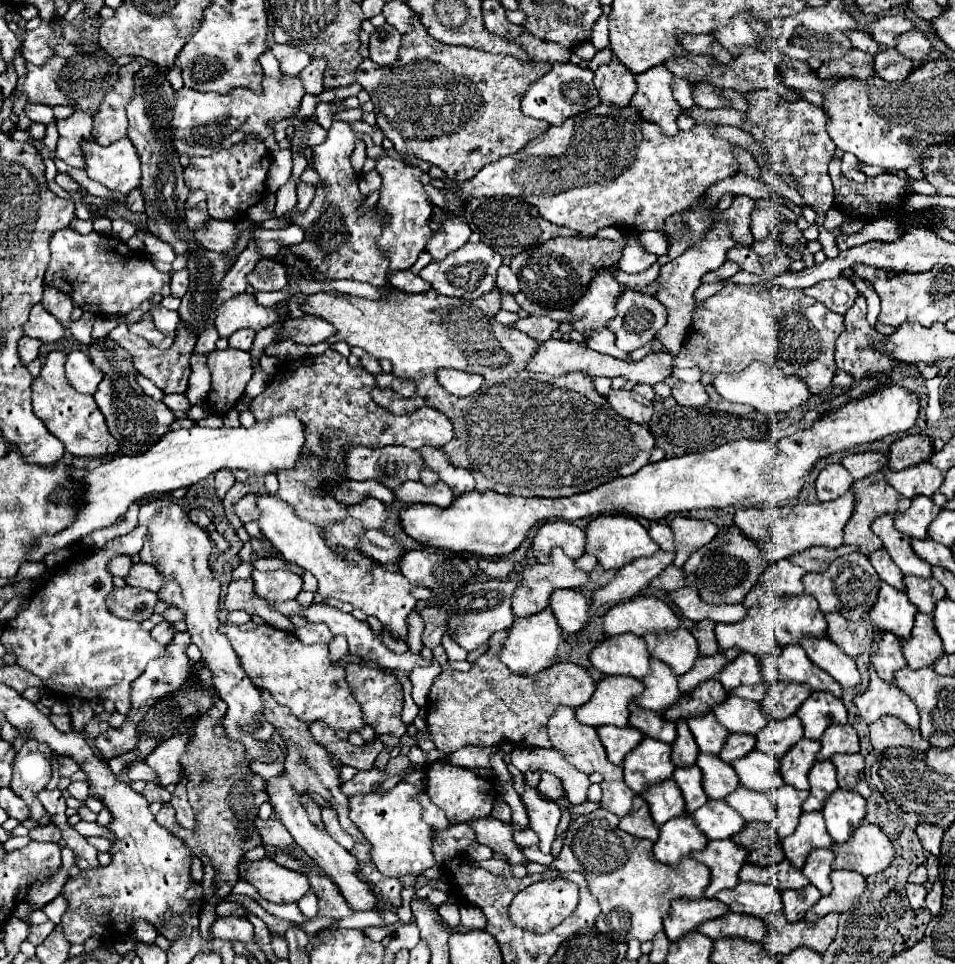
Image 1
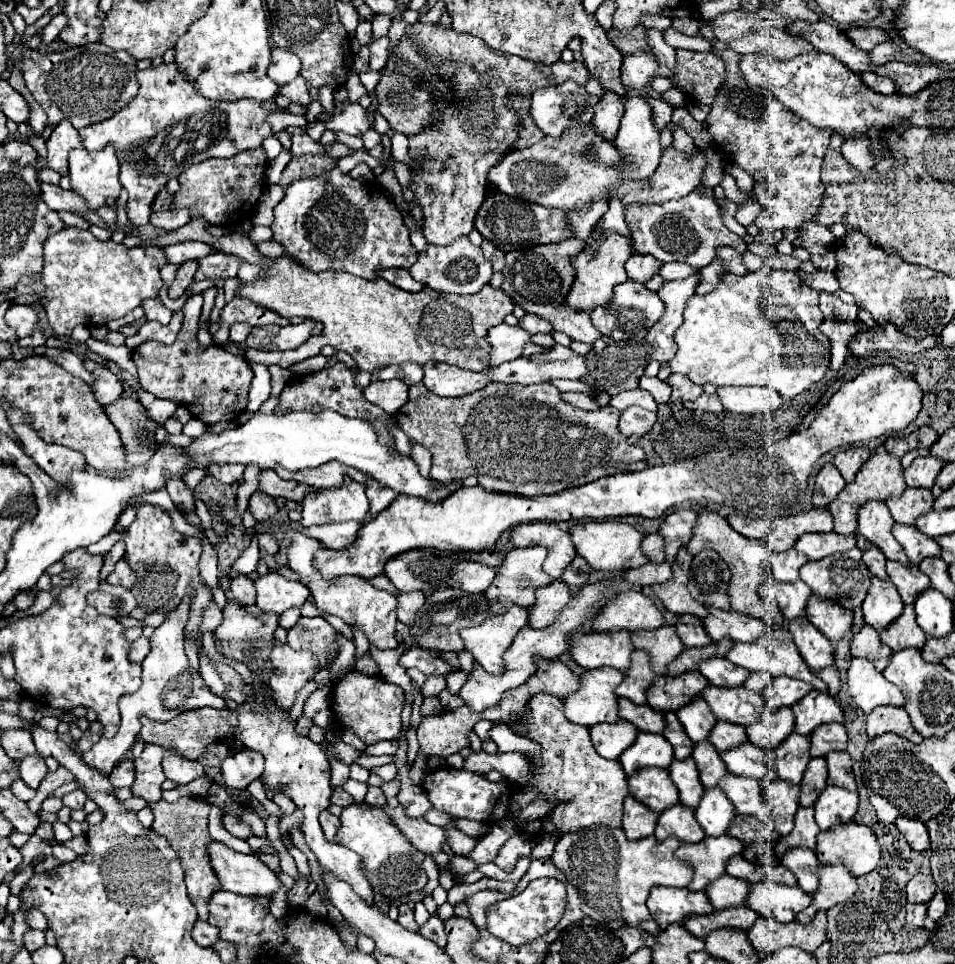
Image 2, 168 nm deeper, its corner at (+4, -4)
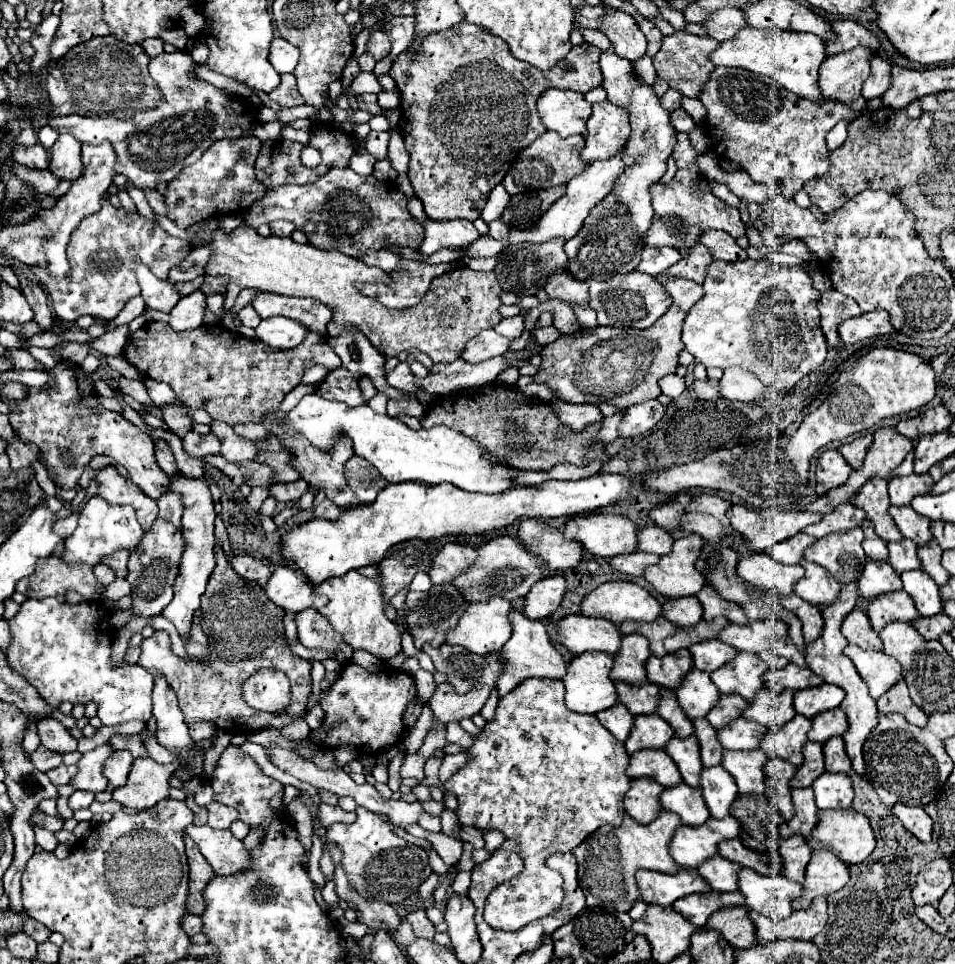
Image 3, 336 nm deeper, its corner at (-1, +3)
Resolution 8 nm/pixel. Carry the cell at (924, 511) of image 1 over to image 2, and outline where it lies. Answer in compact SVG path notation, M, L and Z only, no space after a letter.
M906 488L900 498L888 498L886 506L890 508L890 514L894 522L914 526L914 520L926 512L932 512L934 498L930 490L924 488Z

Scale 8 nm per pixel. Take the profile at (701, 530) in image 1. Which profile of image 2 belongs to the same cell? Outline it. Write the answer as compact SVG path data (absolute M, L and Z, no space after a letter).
M676 510L664 518L660 524L660 534L666 542L666 562L674 562L680 548L684 548L692 536L698 514L694 510Z

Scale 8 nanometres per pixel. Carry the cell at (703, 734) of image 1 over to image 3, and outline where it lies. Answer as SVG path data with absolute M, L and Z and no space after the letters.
M695 667L687 677L683 677L683 685L679 685L675 693L679 705L691 721L697 717L705 717L719 699L719 691L715 689L715 683L711 681L709 673L703 673Z

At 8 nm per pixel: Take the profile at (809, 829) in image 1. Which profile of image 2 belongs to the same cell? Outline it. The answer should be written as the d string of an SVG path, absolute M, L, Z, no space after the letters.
M800 806L798 814L796 814L794 830L774 846L774 854L782 856L790 848L812 848L814 850L818 834L820 834L820 828L814 820L814 808Z

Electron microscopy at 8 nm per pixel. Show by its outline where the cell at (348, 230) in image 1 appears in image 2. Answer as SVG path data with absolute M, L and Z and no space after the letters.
M332 168L330 172L322 172L312 178L300 178L286 188L284 200L274 208L272 222L274 240L282 244L284 254L294 258L294 262L302 264L308 270L342 270L364 280L376 280L380 270L386 268L410 268L418 252L410 244L410 232L402 222L402 214L390 202L390 198L380 192L370 192L370 188L348 174L342 174L340 168Z

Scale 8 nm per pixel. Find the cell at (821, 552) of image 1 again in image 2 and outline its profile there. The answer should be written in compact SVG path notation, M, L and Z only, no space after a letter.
M804 534L802 540L794 544L794 548L808 556L808 560L820 560L836 552L846 552L856 546L854 536L840 536L840 534Z

